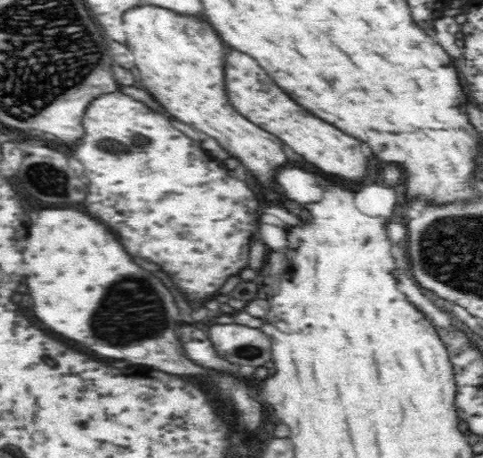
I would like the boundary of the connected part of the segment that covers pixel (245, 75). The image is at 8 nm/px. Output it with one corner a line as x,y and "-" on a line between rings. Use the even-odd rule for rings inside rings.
230,51
226,61
226,87
230,103
252,123
280,137
294,153
302,155
310,165
316,165
330,177
350,183
362,183
368,177
368,157
364,155
362,143
344,135
326,121
316,119
312,113
294,103
286,93
282,93
276,83
266,75
266,71
246,53
-
266,91
266,93
258,93
-
282,93
282,95
276,95

